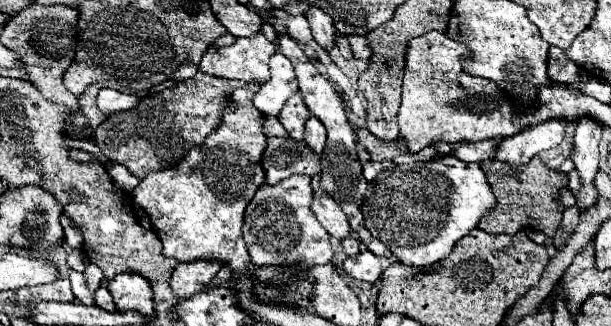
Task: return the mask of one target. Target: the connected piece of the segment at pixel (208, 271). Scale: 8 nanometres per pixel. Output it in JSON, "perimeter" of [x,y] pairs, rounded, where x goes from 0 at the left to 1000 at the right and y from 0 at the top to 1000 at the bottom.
{"perimeter":[[[316,798],[316,804],[293,804],[280,847],[280,883],[290,914],[313,914],[322,896],[336,890],[342,865],[358,834],[358,798]]]}

